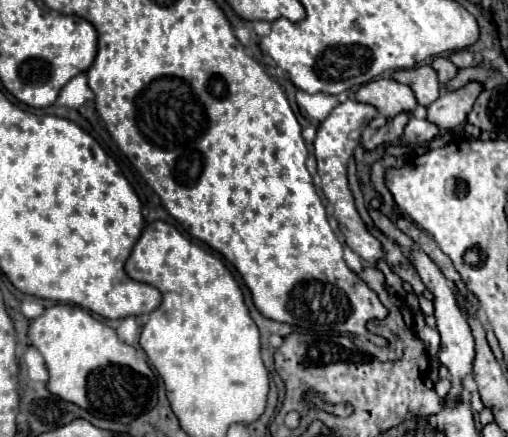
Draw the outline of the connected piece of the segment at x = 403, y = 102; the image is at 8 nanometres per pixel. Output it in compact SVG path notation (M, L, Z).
M376 79L362 85L356 93L356 101L374 105L386 119L394 119L400 113L414 115L418 107L412 89L394 79Z

